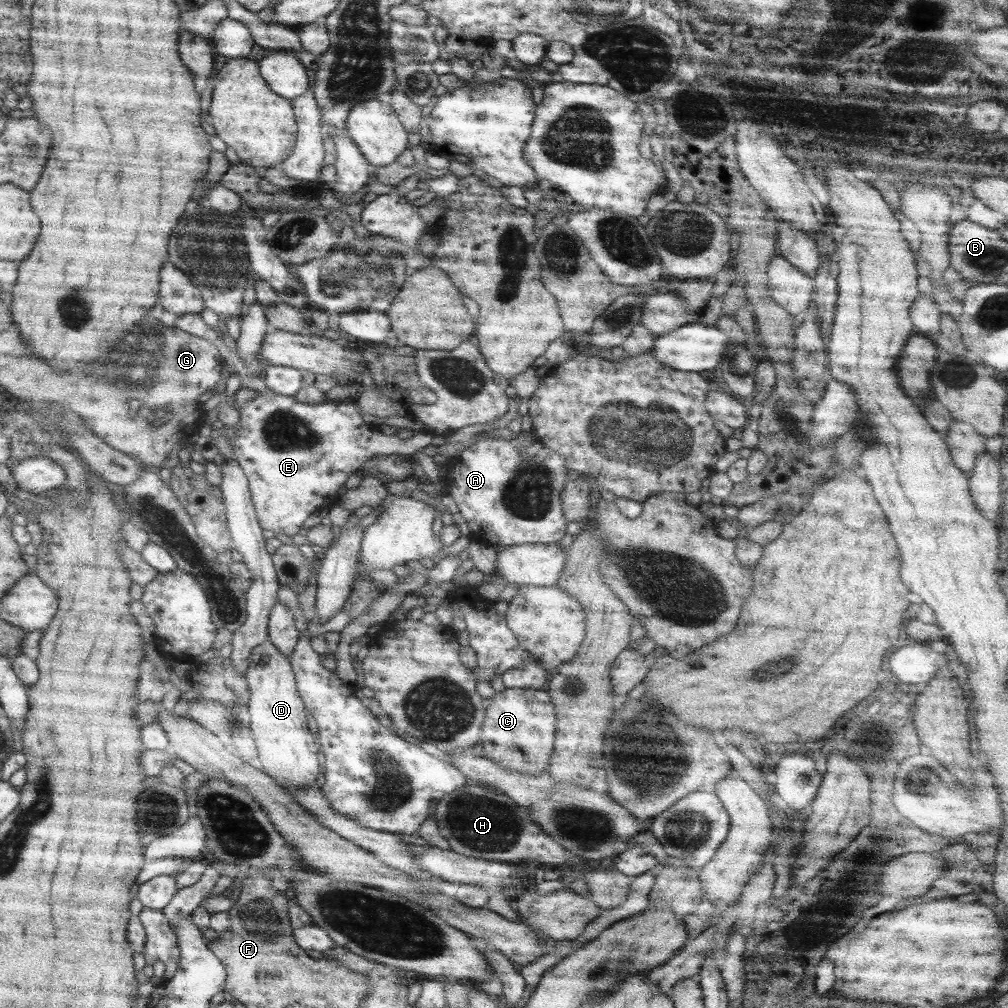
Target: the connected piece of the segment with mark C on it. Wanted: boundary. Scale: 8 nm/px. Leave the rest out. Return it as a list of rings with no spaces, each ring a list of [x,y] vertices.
[[[508,688],[497,692],[485,709],[481,724],[481,756],[499,764],[511,772],[522,772],[536,776],[549,767],[549,760],[554,750],[555,706],[546,689]]]

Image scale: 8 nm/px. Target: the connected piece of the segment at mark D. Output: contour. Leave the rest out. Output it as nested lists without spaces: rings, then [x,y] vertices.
[[[267,640],[252,649],[248,660],[249,706],[245,715],[258,751],[256,768],[282,786],[315,785],[316,776],[322,771],[318,763],[320,746],[306,725],[308,712],[298,694],[289,656]]]

